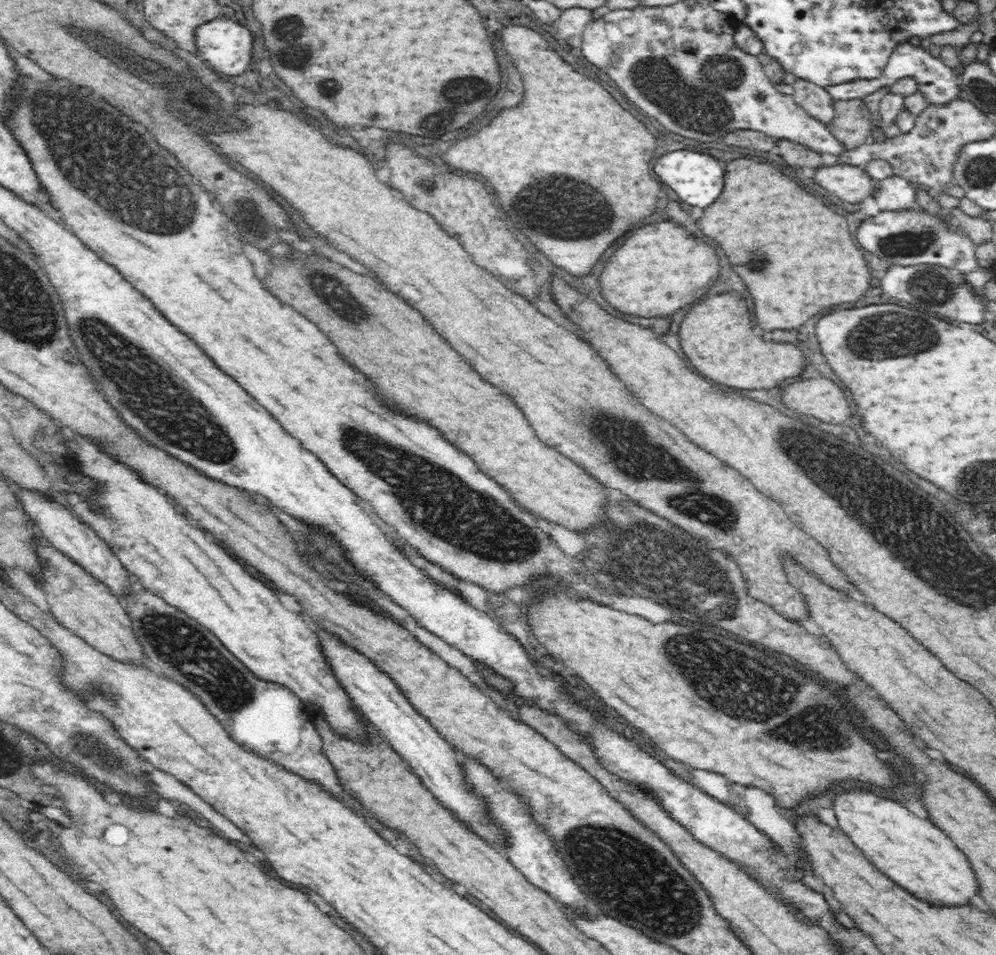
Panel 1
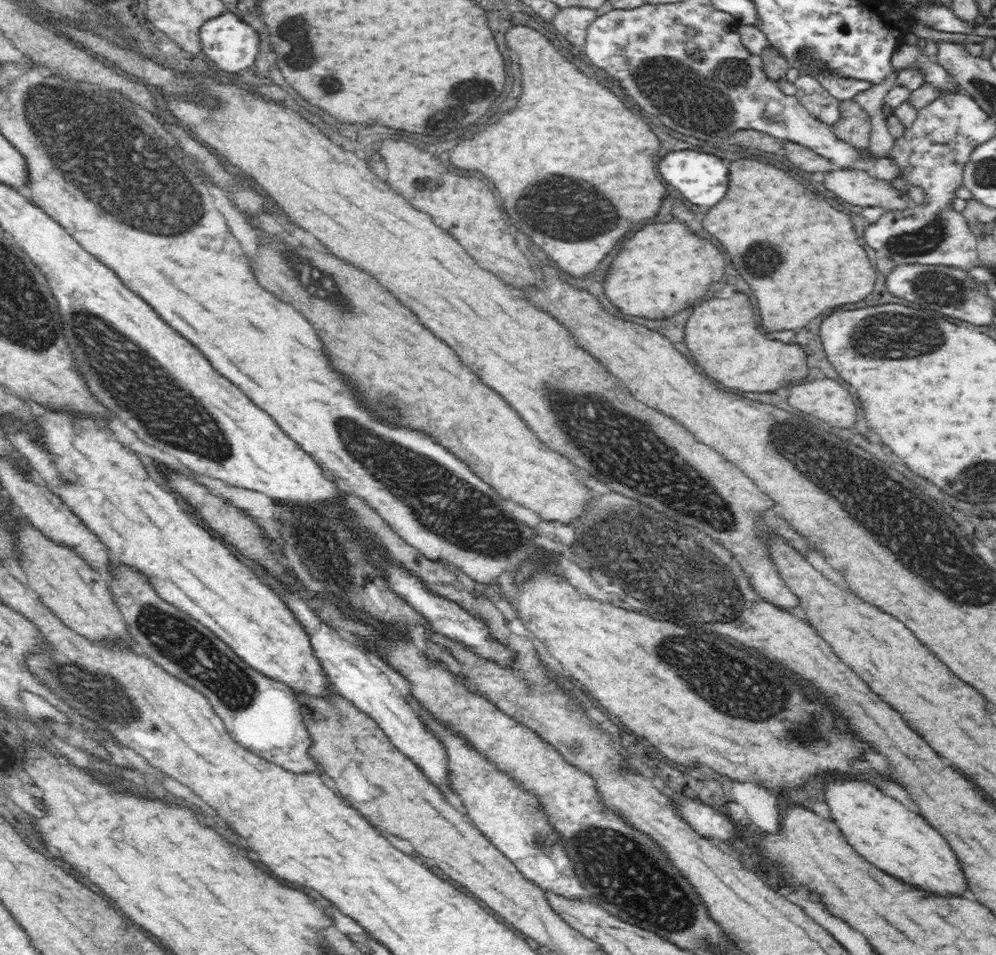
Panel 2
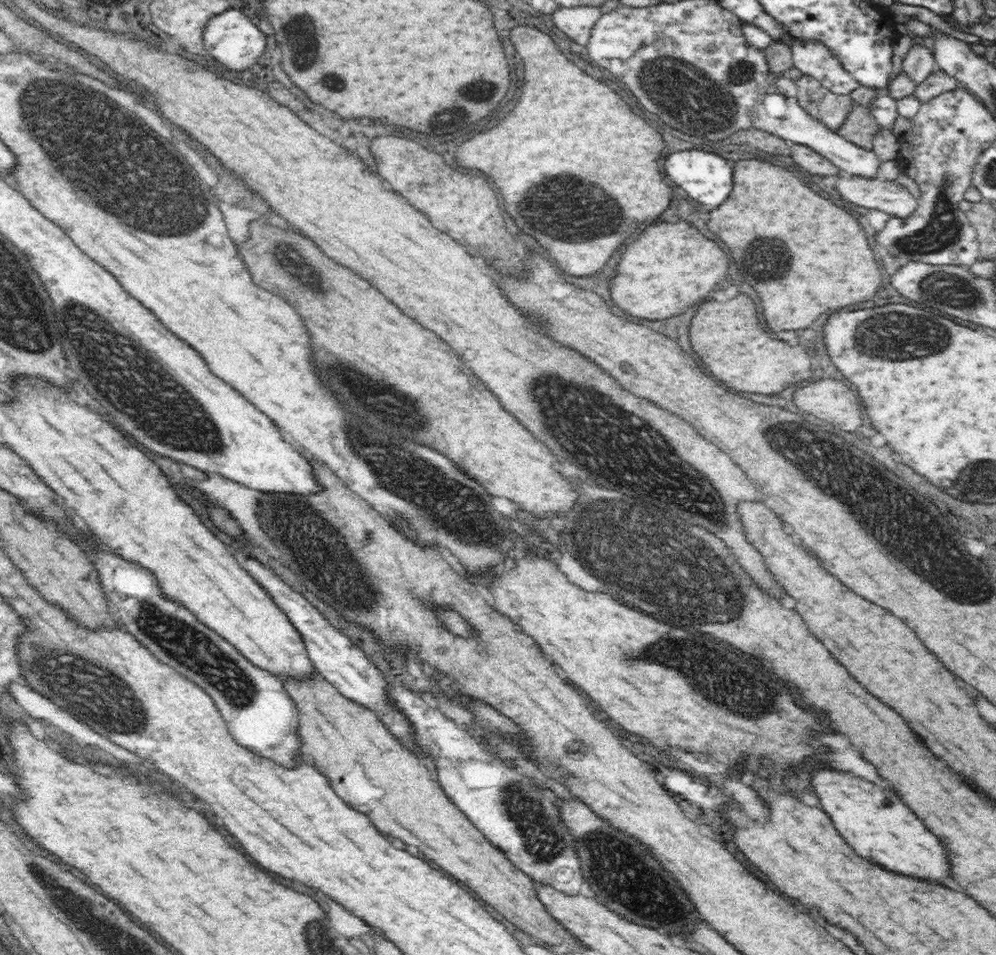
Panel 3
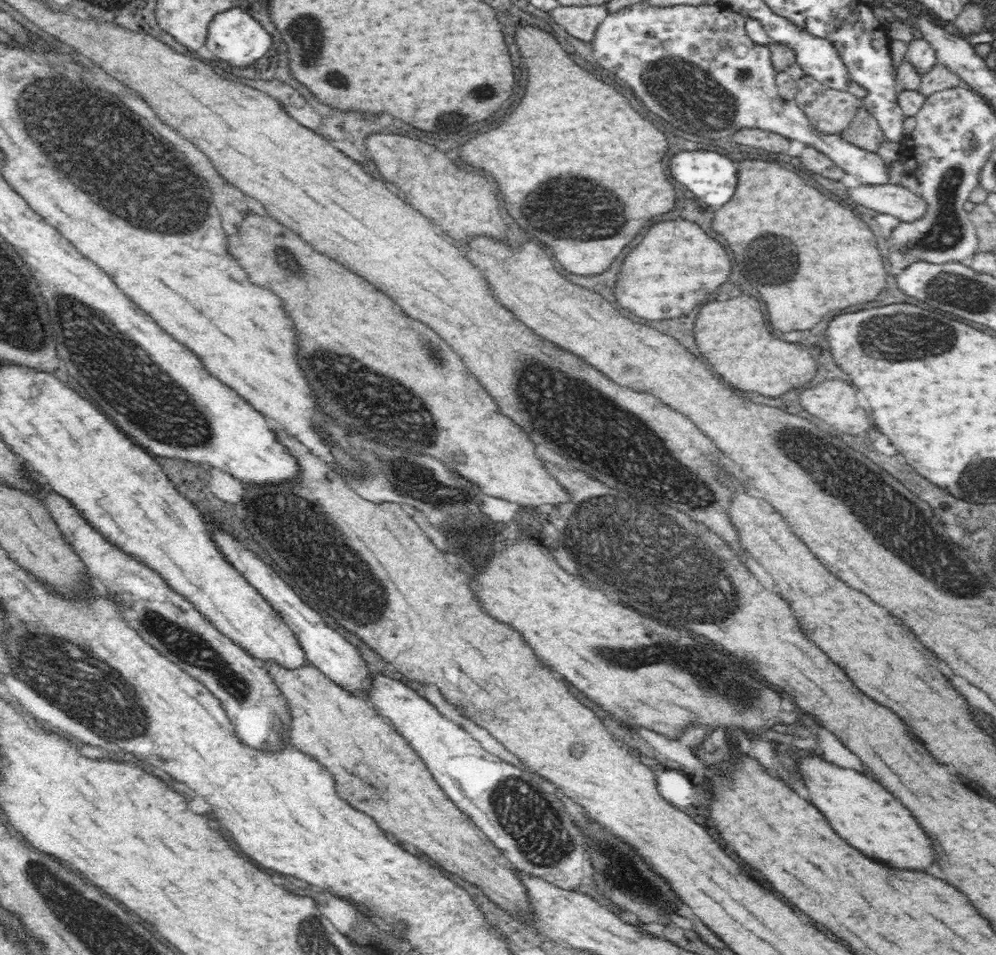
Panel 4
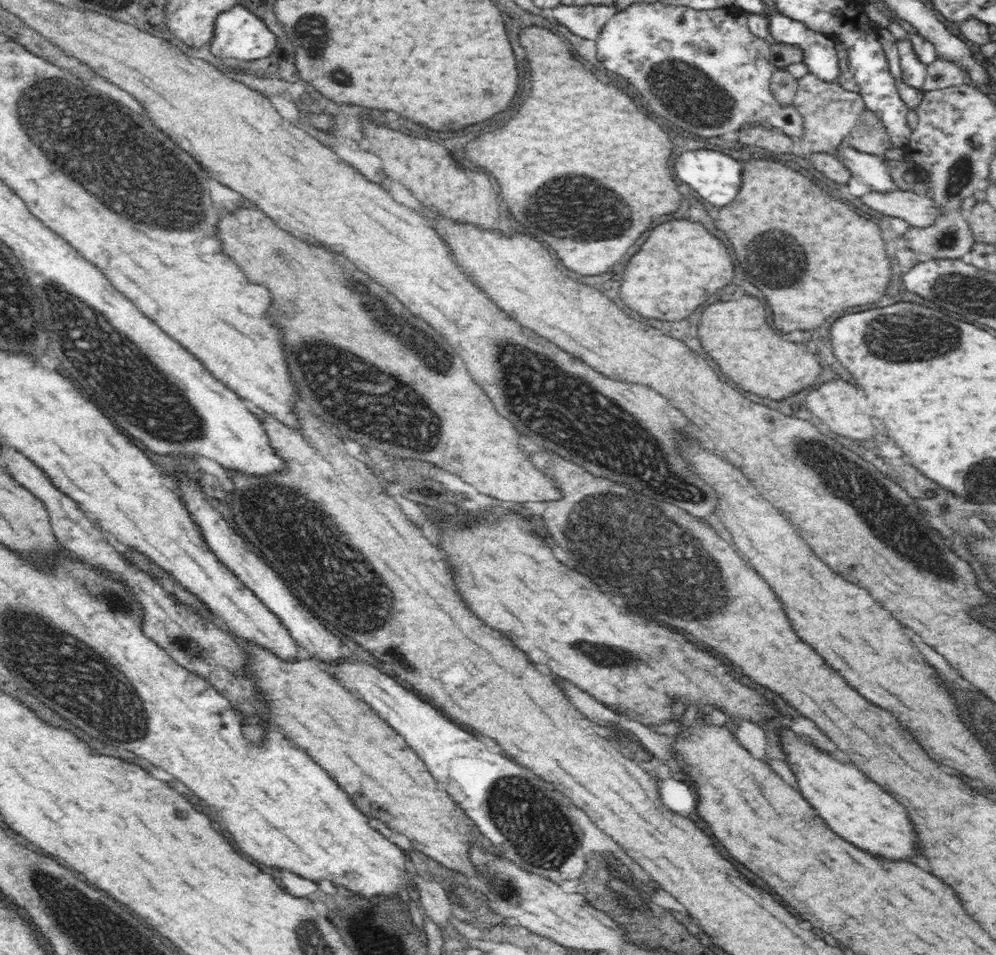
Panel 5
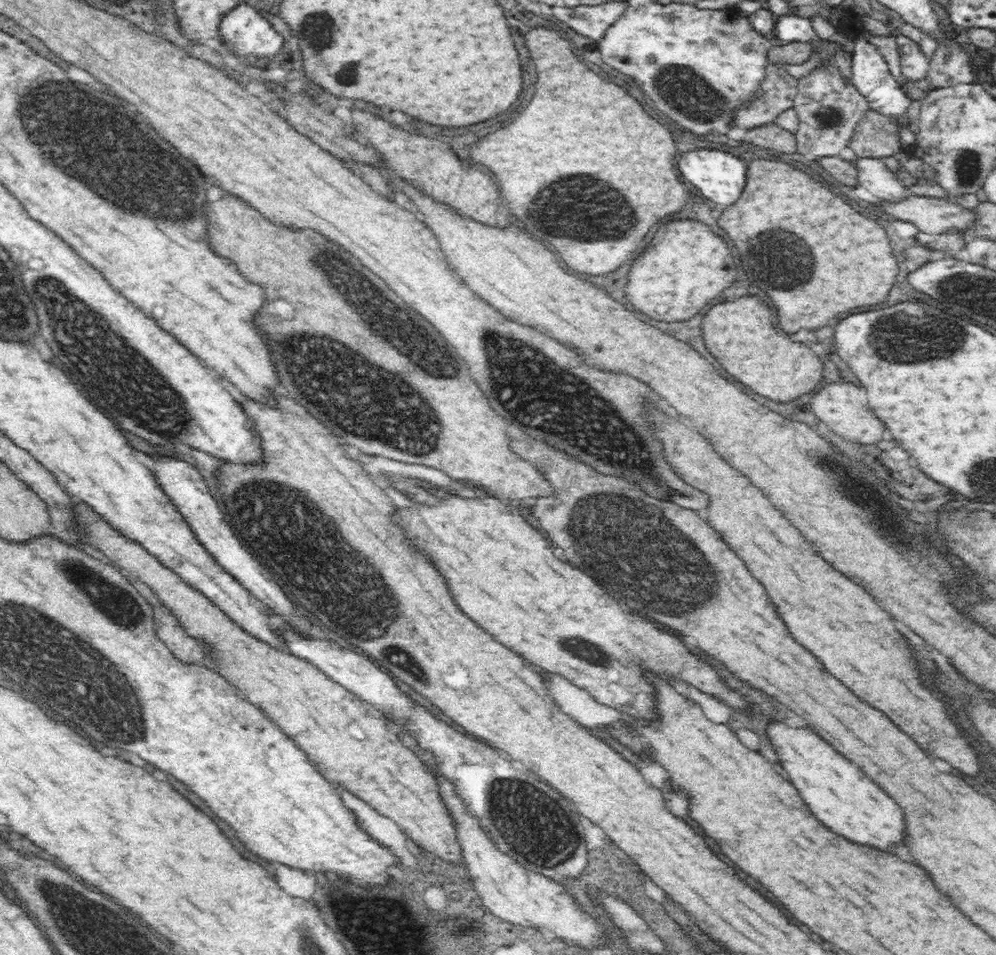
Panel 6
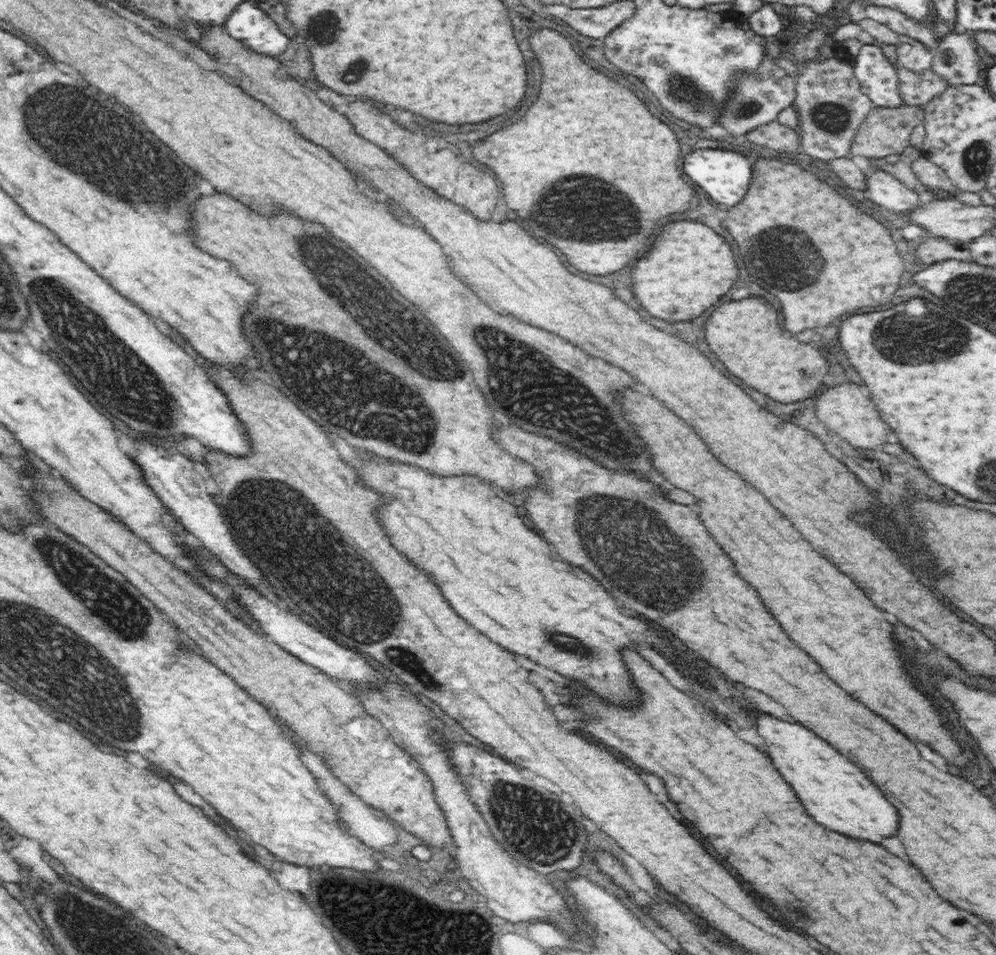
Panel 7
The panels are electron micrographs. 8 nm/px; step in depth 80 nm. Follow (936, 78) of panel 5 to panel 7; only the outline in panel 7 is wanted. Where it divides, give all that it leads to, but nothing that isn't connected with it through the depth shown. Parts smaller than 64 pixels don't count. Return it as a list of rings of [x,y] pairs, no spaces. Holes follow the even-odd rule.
[[[967,30],[962,34],[950,34],[933,49],[932,69],[948,81],[949,86],[971,85],[978,82],[980,74],[980,43],[976,40],[979,31]]]

